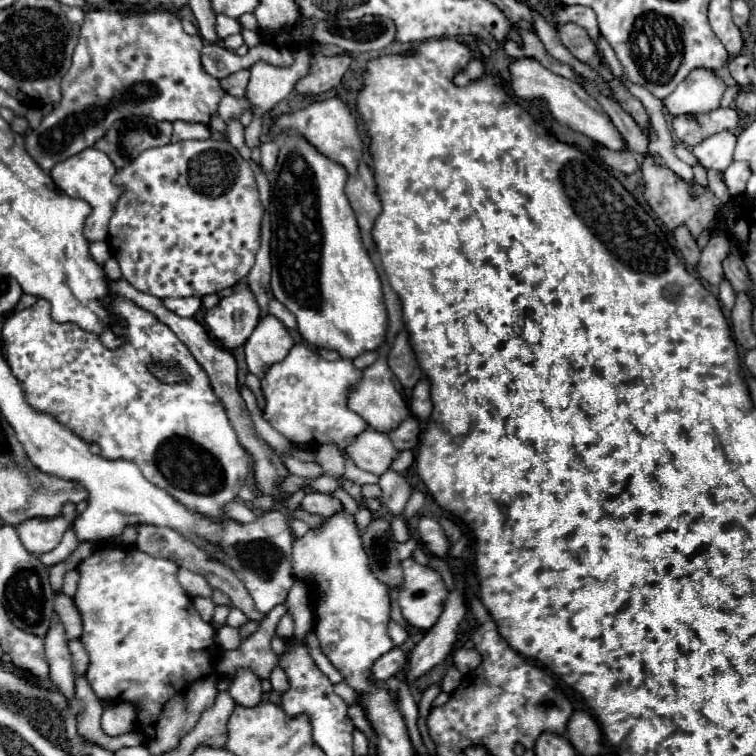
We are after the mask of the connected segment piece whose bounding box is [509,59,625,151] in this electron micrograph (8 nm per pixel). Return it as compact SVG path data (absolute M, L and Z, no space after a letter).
M515 59L511 65L509 65L509 75L511 75L511 89L513 93L519 97L519 99L527 99L527 101L545 101L551 115L565 127L573 129L573 131L579 131L583 135L587 135L589 139L597 141L597 143L603 143L605 147L613 149L613 151L619 151L625 147L623 143L623 137L621 133L613 127L609 115L601 109L599 101L593 99L579 83L571 81L571 79L565 79L561 75L555 75L551 73L549 69L545 69L539 61L535 59Z

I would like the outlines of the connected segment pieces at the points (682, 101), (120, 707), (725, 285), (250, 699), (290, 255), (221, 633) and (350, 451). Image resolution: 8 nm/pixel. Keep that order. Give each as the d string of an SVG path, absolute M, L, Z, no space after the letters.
M695 69L691 75L665 99L665 109L671 117L709 113L719 107L725 83L707 69Z
M113 703L105 709L101 717L101 729L113 737L133 731L135 723L137 723L137 715L131 703Z
M723 279L721 283L719 283L719 301L723 303L723 307L725 309L733 309L733 305L735 305L735 291L733 291L733 287L731 287L731 283L727 281L727 279Z
M239 669L233 677L233 685L229 689L229 695L237 705L245 707L257 707L263 701L263 689L257 675L253 675L249 669Z
M287 131L283 135L283 145L279 149L279 161L269 177L271 197L269 197L269 215L271 215L271 289L277 301L281 301L295 317L299 333L303 339L315 347L325 347L337 351L341 357L355 359L363 351L373 351L385 341L387 331L387 311L383 301L381 279L377 269L365 251L359 235L359 225L355 213L345 197L345 181L349 173L337 161L331 161L301 133Z
M230 626L220 627L216 632L216 642L223 647L223 649L237 649L243 643L243 637L239 633L239 629L231 629Z
M367 429L353 441L353 445L347 447L347 455L357 467L381 477L391 467L393 459L399 457L399 451L385 433Z

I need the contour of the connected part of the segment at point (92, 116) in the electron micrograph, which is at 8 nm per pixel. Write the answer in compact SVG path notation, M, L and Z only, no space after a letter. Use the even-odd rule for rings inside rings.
M101 9L87 11L85 23L81 25L79 43L73 53L73 63L61 83L63 99L47 117L43 117L35 131L25 135L25 147L29 155L43 171L51 171L57 163L93 147L101 137L105 137L115 121L127 119L131 115L153 117L155 121L189 121L209 125L211 117L217 115L217 107L225 91L219 79L211 77L203 69L201 49L203 39L199 35L187 35L181 27L181 19L173 13L163 11L129 15Z

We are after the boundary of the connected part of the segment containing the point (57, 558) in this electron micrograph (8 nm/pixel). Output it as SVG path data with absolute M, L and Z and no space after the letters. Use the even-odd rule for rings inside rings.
M69 529L69 531L63 535L61 543L59 543L53 551L39 555L39 561L41 561L43 565L47 565L47 567L57 565L57 563L65 561L65 559L75 551L75 547L77 547L77 545L79 545L79 541L77 541L77 537L75 537L75 531L73 531L73 529Z

